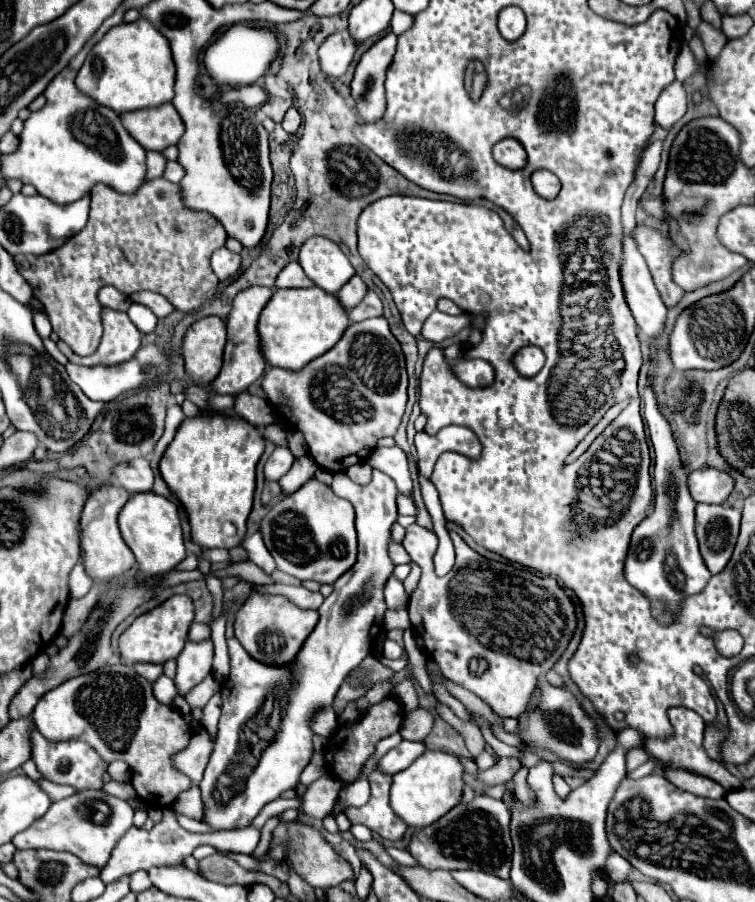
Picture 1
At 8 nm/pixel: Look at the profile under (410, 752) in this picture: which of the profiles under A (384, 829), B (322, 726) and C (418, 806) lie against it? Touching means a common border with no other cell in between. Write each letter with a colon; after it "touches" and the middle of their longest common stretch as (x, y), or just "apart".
A: touches (383, 773)
B: apart
C: touches (410, 764)

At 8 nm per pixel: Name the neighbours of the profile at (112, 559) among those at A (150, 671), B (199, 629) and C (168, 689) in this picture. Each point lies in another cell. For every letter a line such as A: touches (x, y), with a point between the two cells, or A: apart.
A: apart
B: apart
C: apart

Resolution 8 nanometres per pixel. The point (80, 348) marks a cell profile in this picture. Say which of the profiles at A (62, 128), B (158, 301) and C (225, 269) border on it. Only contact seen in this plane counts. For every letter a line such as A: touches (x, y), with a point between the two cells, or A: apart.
A: touches (116, 190)
B: touches (156, 293)
C: touches (211, 265)

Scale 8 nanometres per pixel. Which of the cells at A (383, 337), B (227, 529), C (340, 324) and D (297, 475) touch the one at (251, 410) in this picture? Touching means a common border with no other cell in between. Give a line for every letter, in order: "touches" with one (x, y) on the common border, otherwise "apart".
A: touches (271, 409)
B: touches (246, 421)
C: apart
D: apart

